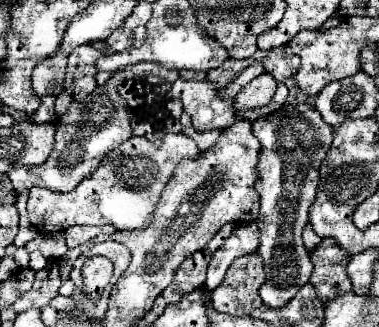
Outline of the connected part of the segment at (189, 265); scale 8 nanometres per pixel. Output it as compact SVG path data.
M199 250L195 252L193 256L189 256L175 272L175 282L165 288L165 300L169 304L173 302L179 302L183 294L195 290L195 288L201 288L203 282L205 282L205 272L207 272L207 266L209 266L209 260L211 260L213 252L211 250Z

